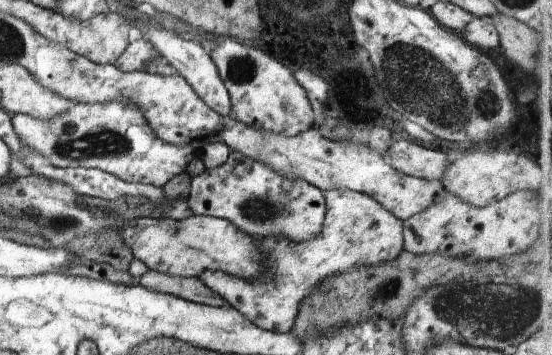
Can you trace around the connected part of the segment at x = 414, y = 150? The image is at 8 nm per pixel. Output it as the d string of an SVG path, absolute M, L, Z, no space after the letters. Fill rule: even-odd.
M392 141L383 158L405 175L443 183L452 154L427 148L413 141Z

